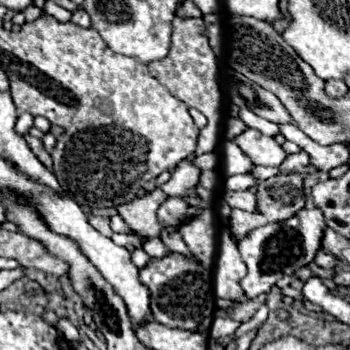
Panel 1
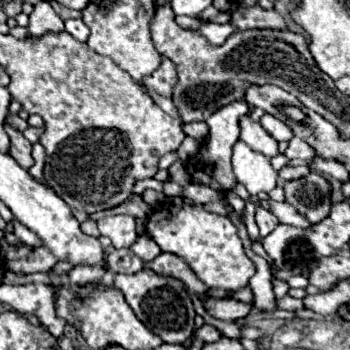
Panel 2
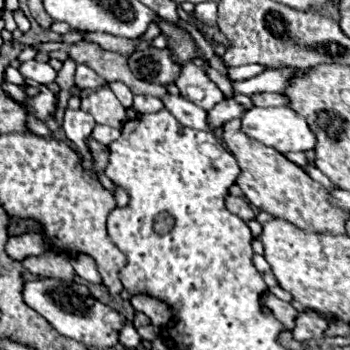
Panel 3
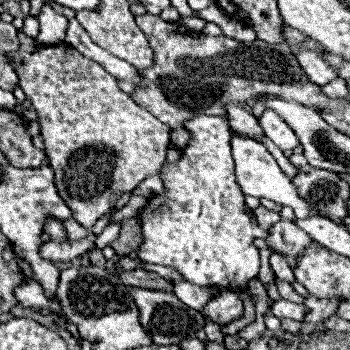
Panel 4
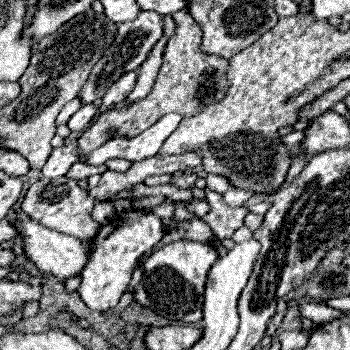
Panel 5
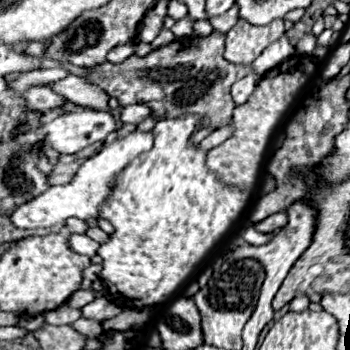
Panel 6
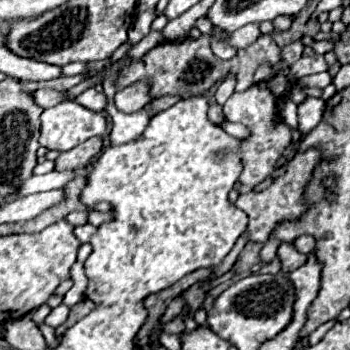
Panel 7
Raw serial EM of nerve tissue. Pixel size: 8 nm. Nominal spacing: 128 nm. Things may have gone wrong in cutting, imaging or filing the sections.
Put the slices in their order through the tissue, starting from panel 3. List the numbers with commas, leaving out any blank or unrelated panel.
3, 7, 6, 4, 2, 1, 5

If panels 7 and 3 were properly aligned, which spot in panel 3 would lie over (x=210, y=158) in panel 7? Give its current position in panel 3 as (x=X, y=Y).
(x=137, y=160)

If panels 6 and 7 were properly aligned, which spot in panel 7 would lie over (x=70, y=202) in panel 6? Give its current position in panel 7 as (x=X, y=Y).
(x=62, y=193)

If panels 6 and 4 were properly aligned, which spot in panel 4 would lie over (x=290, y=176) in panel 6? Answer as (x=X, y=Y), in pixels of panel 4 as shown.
(x=44, y=186)

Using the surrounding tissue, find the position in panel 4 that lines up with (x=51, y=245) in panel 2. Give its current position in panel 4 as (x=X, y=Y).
(x=49, y=243)

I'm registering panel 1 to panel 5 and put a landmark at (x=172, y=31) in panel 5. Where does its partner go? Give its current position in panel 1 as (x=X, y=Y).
(x=198, y=26)

